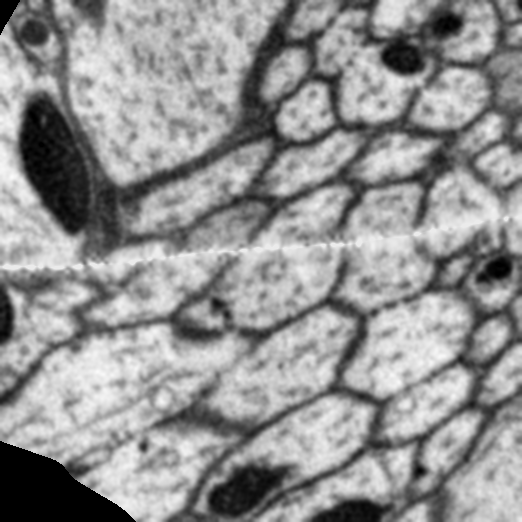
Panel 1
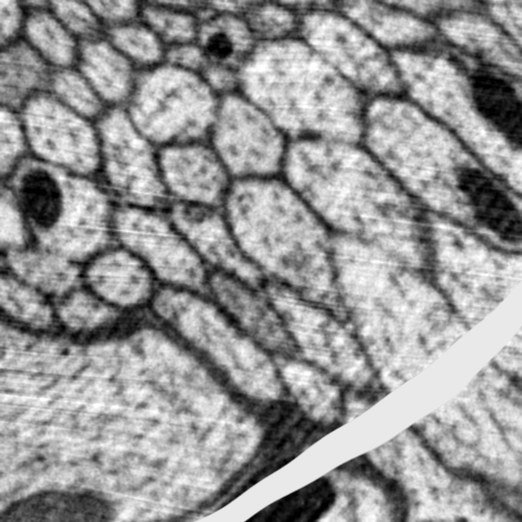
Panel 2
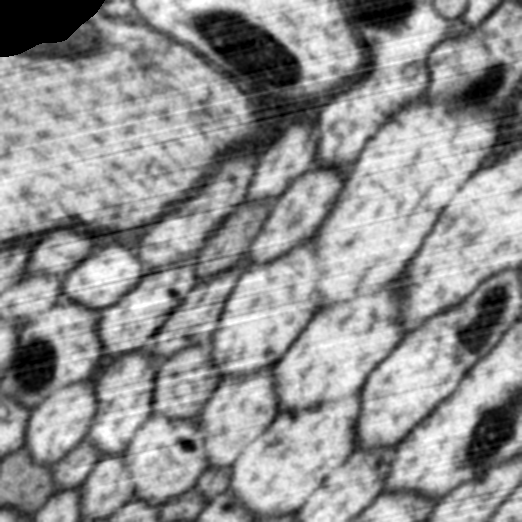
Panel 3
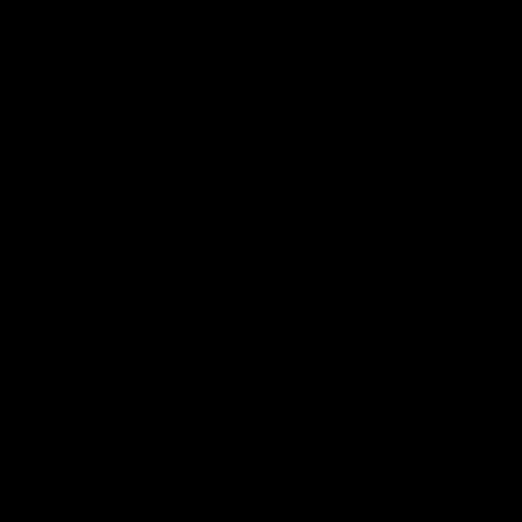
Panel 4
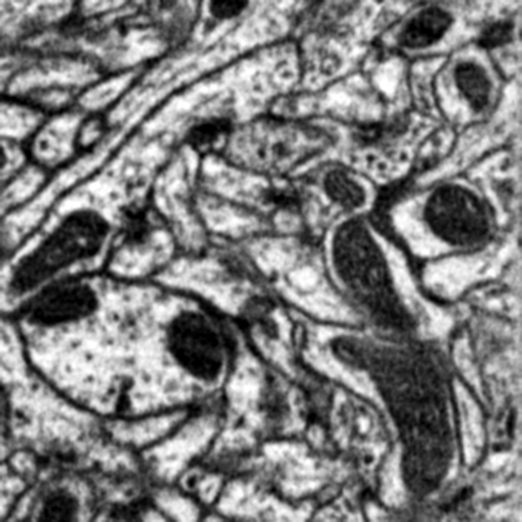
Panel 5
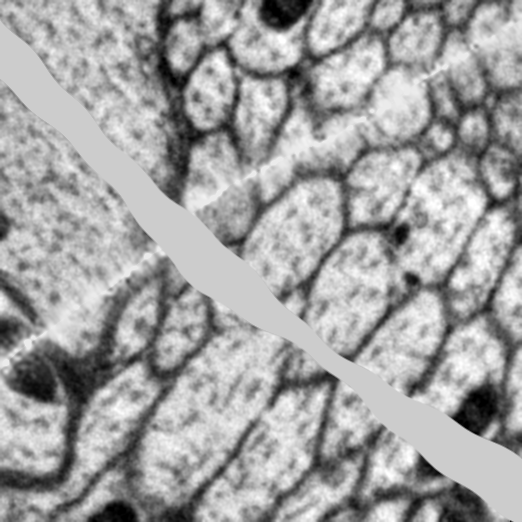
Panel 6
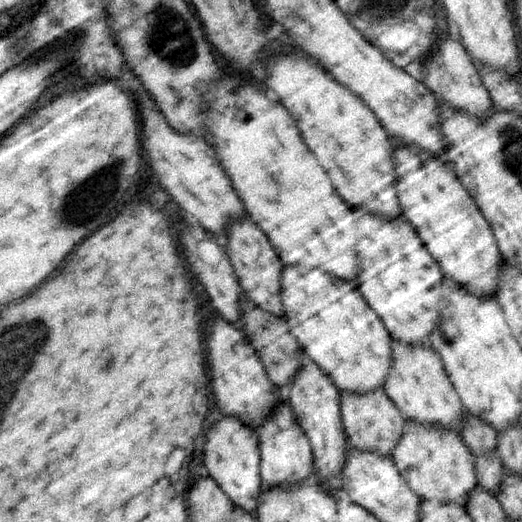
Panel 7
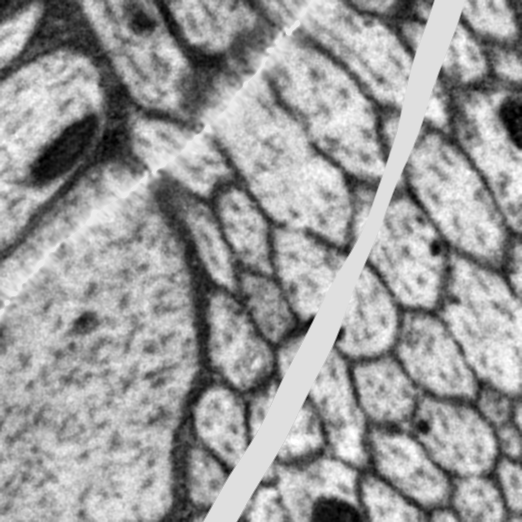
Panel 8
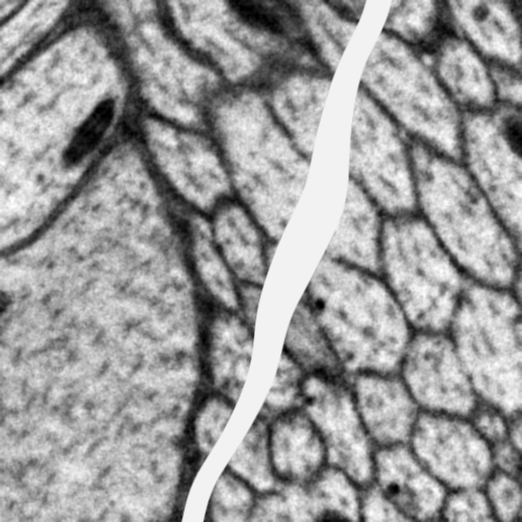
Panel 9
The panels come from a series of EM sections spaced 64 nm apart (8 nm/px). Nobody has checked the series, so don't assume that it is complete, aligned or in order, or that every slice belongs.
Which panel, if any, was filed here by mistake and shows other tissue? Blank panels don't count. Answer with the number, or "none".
5

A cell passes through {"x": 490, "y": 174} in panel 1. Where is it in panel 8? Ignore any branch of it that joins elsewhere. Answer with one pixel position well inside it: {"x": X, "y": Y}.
{"x": 478, "y": 502}

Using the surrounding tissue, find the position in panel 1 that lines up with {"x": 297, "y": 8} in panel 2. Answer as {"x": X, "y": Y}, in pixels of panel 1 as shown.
{"x": 505, "y": 355}

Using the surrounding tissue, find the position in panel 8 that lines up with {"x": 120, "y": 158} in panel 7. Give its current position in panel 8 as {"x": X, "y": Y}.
{"x": 78, "y": 129}

